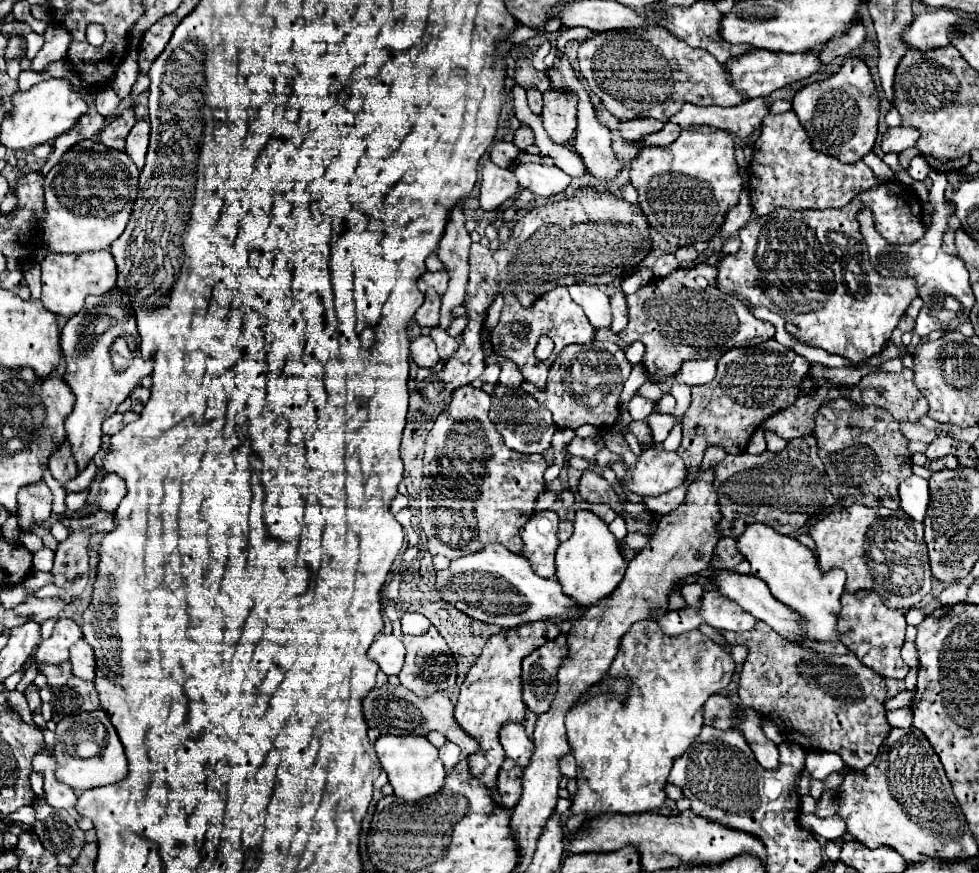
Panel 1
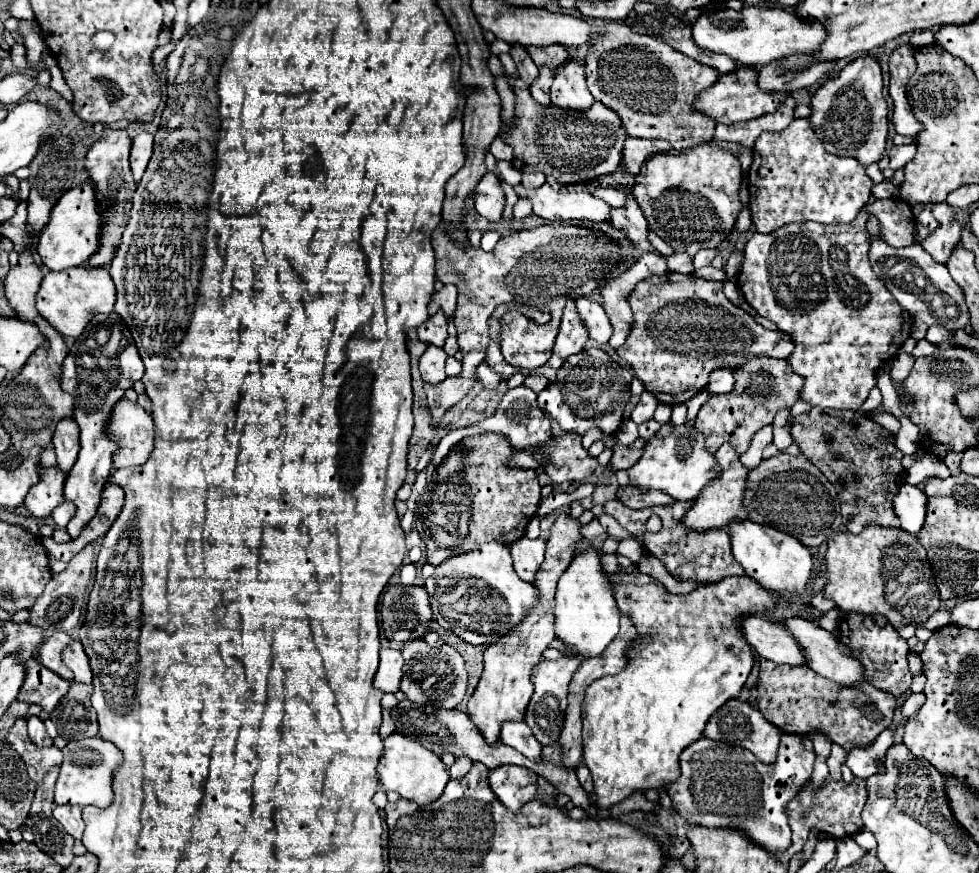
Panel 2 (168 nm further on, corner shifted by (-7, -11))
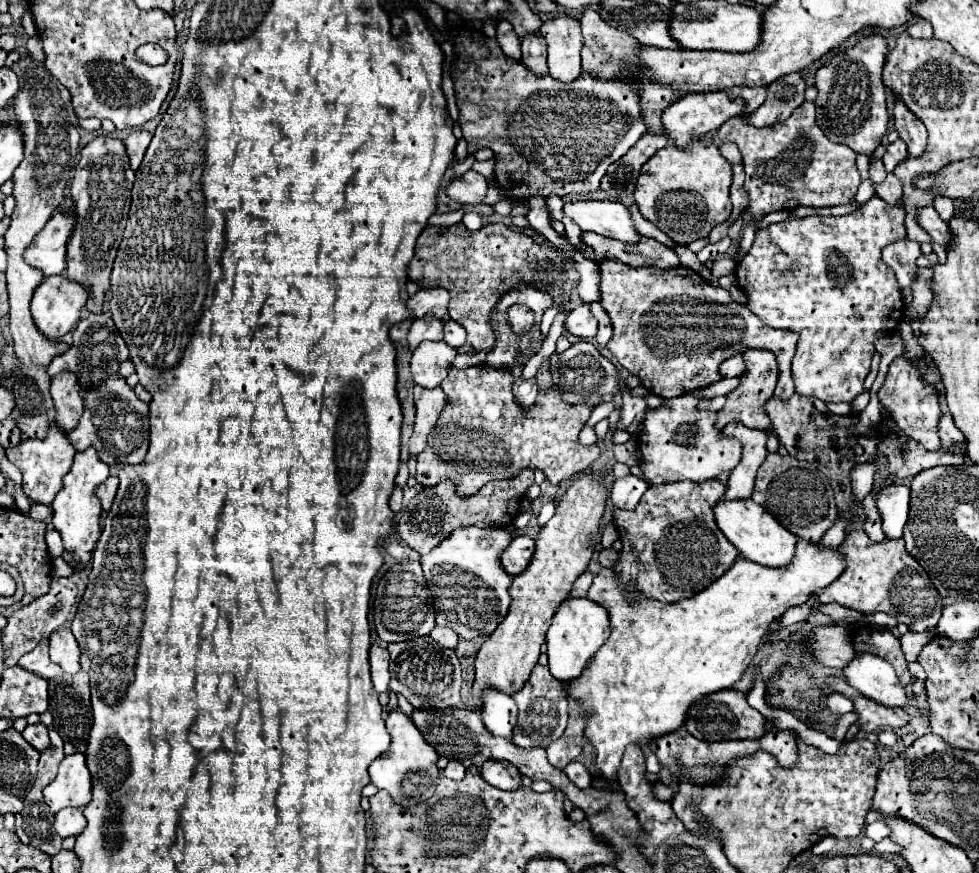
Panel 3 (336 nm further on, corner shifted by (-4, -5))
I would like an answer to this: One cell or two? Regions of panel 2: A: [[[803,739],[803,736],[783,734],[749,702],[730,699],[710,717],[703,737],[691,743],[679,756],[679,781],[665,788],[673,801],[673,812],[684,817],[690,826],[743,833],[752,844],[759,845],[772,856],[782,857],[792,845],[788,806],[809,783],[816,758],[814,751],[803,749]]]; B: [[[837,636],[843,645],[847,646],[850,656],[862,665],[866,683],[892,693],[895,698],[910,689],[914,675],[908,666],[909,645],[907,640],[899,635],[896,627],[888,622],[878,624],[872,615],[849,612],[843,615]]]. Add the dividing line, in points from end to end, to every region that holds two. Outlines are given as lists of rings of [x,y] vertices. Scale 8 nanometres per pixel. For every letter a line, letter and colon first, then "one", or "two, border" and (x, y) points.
A: two, border (784, 734), (779, 742), (776, 758), (769, 764), (762, 762), (742, 746), (703, 737)
B: one

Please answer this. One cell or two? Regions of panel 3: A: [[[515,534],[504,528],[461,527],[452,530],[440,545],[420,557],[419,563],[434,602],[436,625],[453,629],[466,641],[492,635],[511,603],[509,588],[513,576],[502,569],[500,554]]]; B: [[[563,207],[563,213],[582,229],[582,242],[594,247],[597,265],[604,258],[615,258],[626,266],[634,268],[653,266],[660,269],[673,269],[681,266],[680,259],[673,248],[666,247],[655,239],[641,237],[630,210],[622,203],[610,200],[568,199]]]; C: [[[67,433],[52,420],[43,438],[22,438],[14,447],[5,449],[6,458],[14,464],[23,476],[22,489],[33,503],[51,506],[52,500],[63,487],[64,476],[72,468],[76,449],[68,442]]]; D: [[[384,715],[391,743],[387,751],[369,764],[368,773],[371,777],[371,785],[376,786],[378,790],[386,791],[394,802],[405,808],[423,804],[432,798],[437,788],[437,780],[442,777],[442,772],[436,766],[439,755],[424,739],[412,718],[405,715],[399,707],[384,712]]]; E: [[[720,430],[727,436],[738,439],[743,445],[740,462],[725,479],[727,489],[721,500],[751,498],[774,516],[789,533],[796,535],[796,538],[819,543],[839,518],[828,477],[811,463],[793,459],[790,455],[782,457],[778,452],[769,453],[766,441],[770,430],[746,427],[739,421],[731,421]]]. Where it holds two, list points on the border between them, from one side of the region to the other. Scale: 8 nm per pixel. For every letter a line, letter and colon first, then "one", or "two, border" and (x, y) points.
A: one
B: two, border (582, 232), (592, 231), (628, 243), (636, 243), (641, 237)
C: one
D: one
E: two, border (768, 452), (756, 471), (751, 497)

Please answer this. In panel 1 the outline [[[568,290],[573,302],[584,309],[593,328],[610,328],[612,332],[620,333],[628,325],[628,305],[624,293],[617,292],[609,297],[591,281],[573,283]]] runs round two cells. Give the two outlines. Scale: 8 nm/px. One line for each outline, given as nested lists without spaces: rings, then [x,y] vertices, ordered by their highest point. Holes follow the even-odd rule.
[[[591,281],[573,283],[573,285],[569,285],[568,290],[573,302],[577,302],[581,309],[584,309],[593,328],[609,328],[612,321],[609,296]]]
[[[617,292],[612,294],[609,299],[612,314],[609,328],[612,332],[620,333],[620,331],[624,331],[629,320],[626,295],[622,292]]]

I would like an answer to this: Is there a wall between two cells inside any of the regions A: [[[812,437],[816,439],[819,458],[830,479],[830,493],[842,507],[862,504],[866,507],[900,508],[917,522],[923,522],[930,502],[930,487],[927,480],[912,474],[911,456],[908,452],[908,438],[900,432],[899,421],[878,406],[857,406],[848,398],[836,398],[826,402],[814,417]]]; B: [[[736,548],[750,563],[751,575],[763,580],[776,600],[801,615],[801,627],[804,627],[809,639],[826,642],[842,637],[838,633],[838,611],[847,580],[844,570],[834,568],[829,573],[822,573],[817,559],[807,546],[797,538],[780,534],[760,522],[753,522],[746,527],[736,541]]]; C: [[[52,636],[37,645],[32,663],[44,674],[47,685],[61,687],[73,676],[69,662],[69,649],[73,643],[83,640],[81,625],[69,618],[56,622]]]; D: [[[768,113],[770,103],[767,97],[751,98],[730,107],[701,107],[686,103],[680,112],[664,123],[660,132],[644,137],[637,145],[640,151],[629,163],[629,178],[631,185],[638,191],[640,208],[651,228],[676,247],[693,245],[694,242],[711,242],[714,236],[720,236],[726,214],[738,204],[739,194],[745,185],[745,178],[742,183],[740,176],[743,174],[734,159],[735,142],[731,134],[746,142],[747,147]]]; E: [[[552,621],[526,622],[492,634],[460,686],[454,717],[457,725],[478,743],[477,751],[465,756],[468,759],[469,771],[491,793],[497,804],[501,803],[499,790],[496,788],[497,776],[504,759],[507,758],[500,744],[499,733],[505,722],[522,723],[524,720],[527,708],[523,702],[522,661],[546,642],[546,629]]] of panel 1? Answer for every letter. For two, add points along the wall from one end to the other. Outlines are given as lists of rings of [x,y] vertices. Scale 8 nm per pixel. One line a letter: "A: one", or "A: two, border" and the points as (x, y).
A: two, border (911, 474), (897, 486), (900, 507)
B: one
C: two, border (68, 661), (56, 664), (40, 661), (36, 664)
D: two, border (730, 134), (717, 127), (693, 124), (667, 145), (646, 145), (639, 149)
E: one

